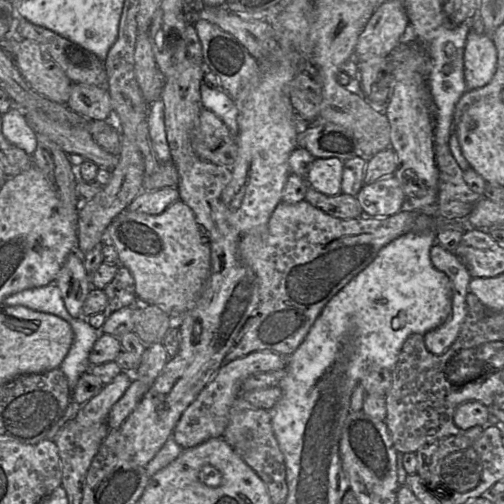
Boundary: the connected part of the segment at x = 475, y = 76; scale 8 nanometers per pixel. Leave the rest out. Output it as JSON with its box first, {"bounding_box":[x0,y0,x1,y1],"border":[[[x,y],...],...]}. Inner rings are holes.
{"bounding_box":[464,30,497,90],"border":[[[472,30],[464,50],[464,78],[467,90],[481,88],[493,78],[497,67],[497,50],[488,34]]]}

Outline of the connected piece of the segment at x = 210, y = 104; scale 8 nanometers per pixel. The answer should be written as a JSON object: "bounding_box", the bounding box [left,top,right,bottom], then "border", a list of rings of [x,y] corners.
{"bounding_box":[200,82,238,136],"border":[[[202,82],[200,94],[203,108],[211,110],[236,136],[238,133],[238,109],[235,101],[222,88],[210,88]]]}

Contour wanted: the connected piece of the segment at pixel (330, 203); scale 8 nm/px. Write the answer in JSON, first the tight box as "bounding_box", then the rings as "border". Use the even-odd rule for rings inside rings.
{"bounding_box":[305,186,363,219],"border":[[[309,186],[305,194],[305,200],[312,206],[336,218],[350,219],[363,215],[356,196],[344,193],[327,196]]]}

